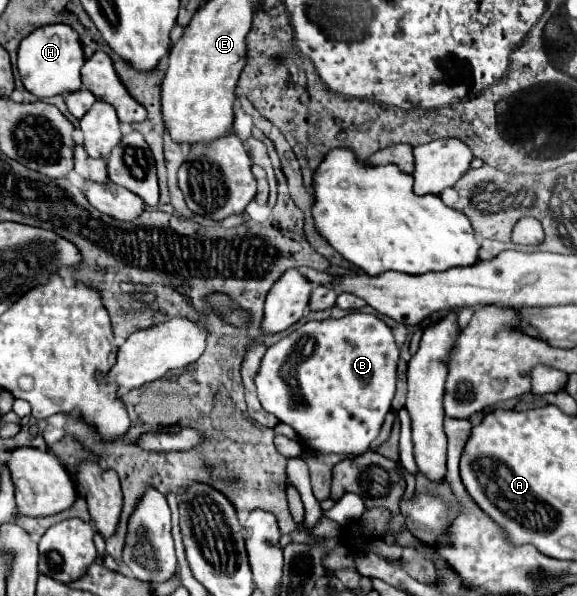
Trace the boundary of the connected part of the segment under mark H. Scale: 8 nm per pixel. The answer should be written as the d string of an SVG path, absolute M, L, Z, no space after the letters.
M57 23L57 25L39 27L21 41L17 69L19 69L25 89L31 91L33 95L45 99L45 97L77 91L81 87L79 71L81 71L83 63L85 63L85 55L83 55L83 47L79 43L77 31L71 29L69 25Z

